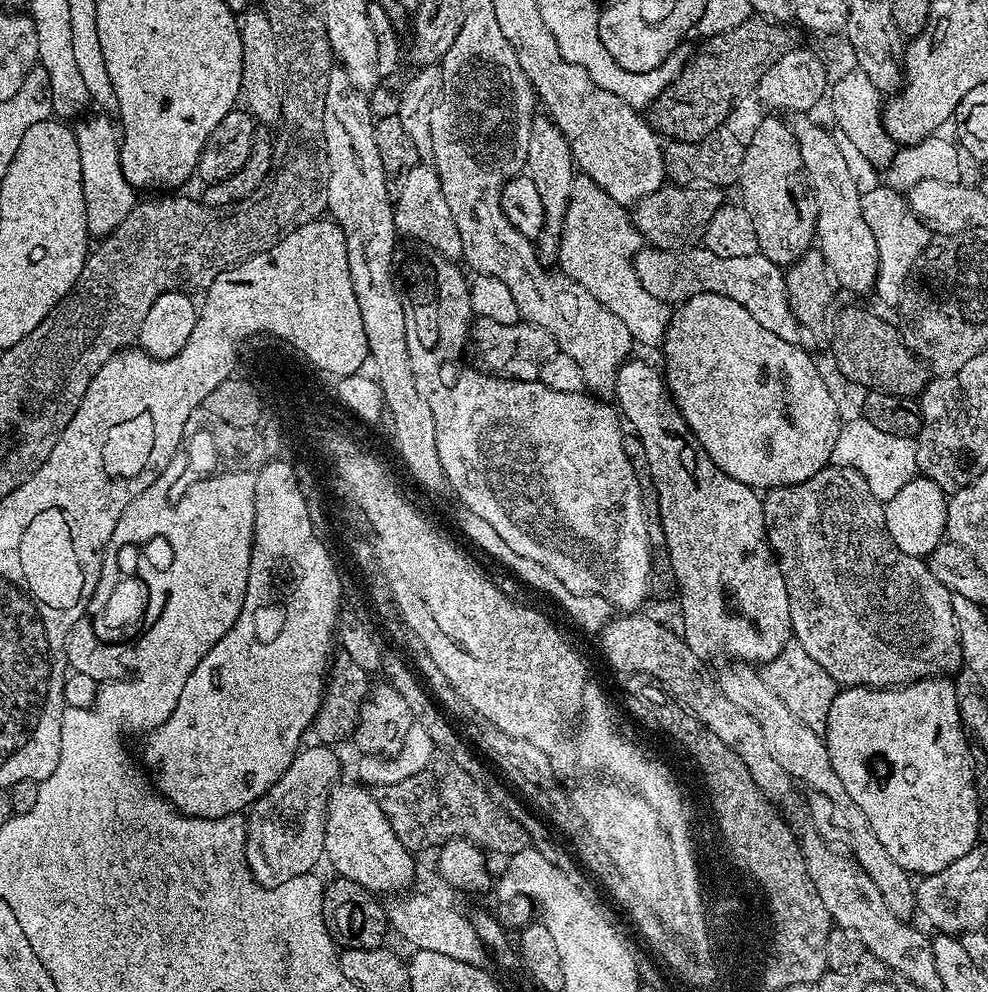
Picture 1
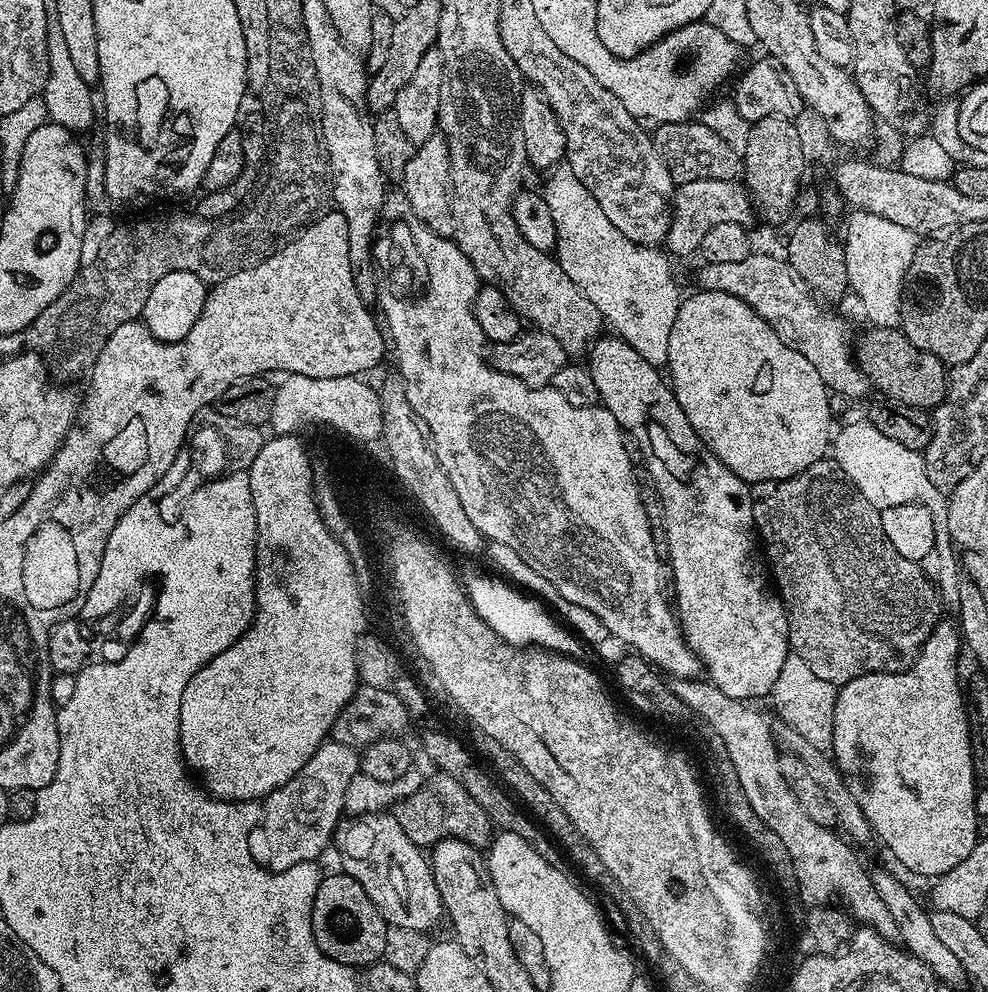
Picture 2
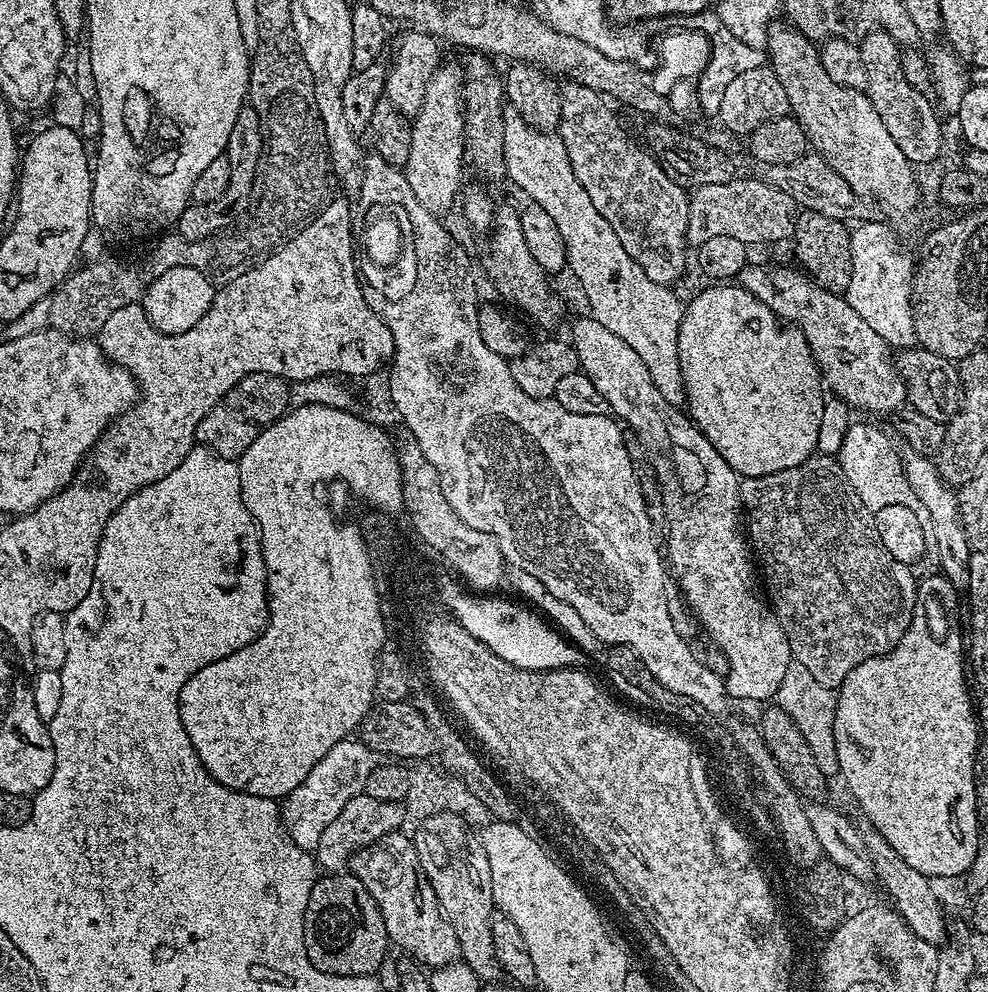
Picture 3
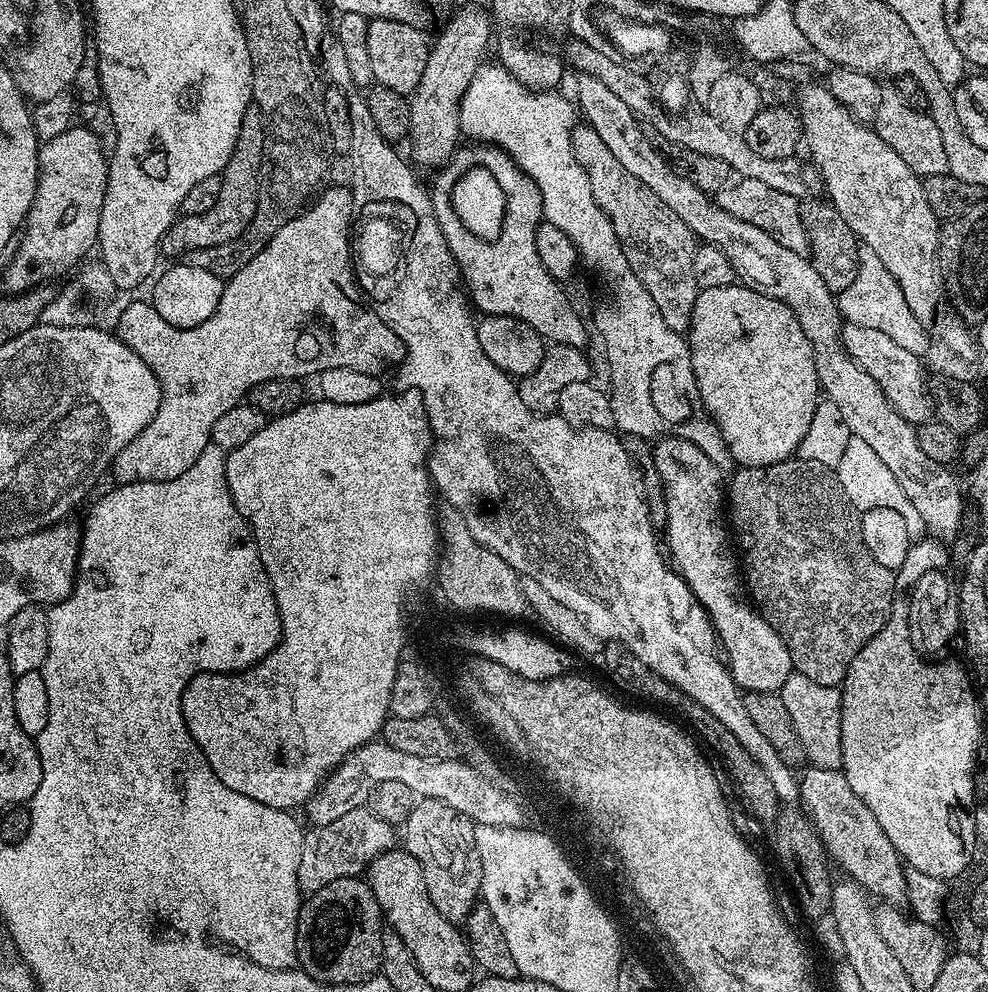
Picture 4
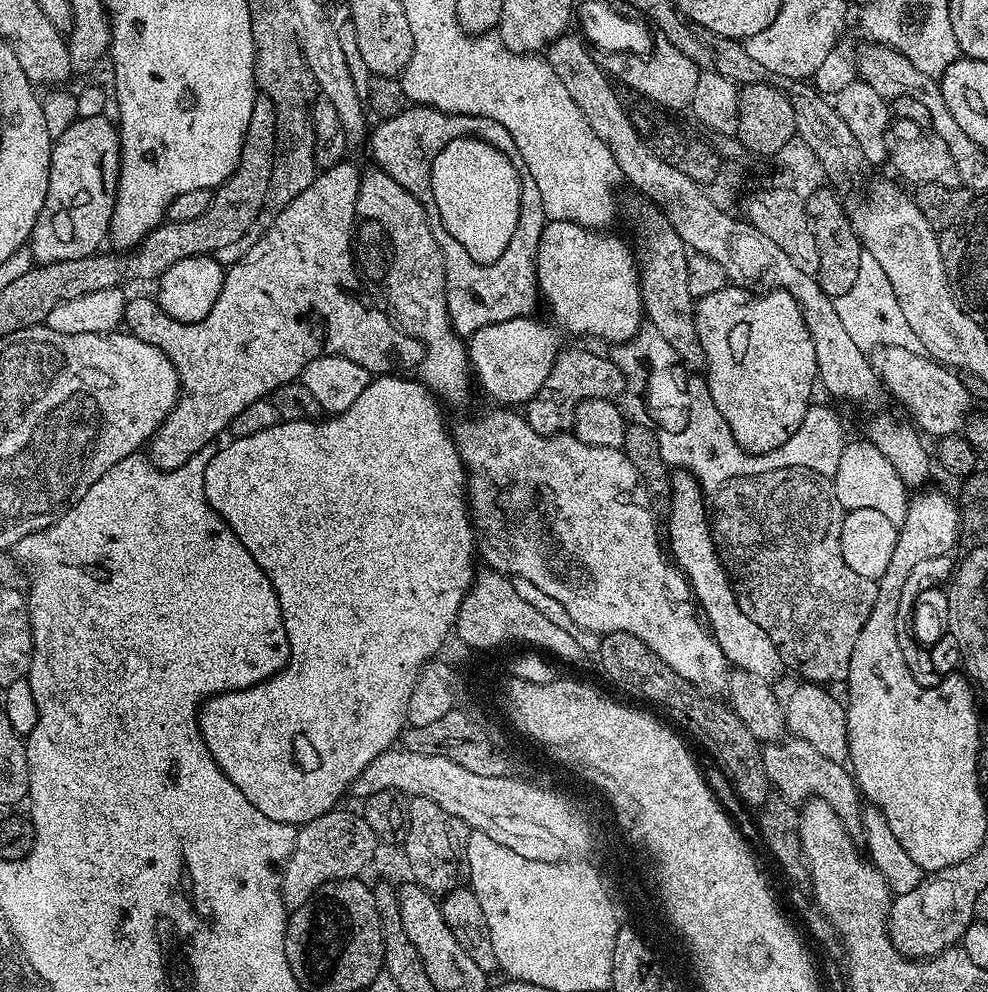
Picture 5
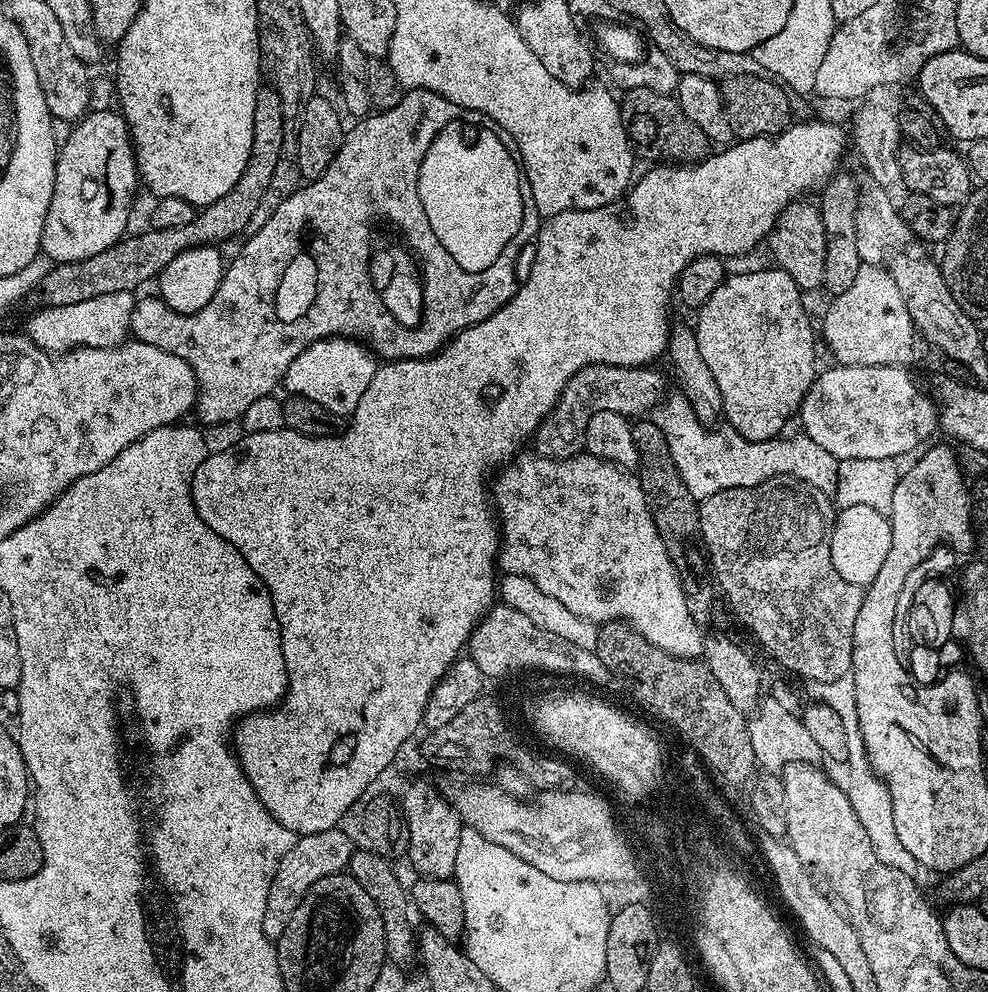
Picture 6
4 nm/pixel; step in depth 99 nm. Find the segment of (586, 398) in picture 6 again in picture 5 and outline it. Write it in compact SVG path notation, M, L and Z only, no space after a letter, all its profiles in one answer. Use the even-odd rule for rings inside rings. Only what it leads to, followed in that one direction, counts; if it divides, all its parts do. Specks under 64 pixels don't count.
M565 347L552 363L542 390L530 398L522 415L524 421L543 436L558 436L567 433L574 422L574 410L586 398L616 400L624 394L624 375L622 370L607 355L599 356L588 348Z

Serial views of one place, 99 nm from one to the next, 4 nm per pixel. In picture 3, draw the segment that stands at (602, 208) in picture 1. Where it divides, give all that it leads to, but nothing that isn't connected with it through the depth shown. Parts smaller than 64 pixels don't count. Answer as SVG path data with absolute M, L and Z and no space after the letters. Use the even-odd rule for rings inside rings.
M519 125L521 136L504 137L505 169L520 168L513 174L512 180L528 192L527 199L542 206L562 233L562 242L566 242L567 271L572 271L574 279L584 291L584 300L588 303L587 311L606 330L611 330L646 362L650 372L650 382L658 388L666 402L680 406L685 403L684 379L678 362L678 330L684 317L682 300L672 293L671 287L650 282L642 270L626 254L614 226L598 214L598 206L590 202L590 194L582 190L582 182L574 178L574 166L566 154L566 146L559 134L549 134L530 125Z

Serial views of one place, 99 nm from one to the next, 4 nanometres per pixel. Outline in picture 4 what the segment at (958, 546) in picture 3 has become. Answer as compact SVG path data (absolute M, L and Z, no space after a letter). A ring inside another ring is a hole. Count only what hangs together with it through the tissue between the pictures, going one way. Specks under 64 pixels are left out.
M583 74L575 78L574 100L579 115L594 130L598 130L598 138L606 142L610 154L614 154L614 158L618 158L618 162L622 162L622 166L626 166L626 170L630 170L630 174L642 182L642 186L650 186L650 190L654 190L654 194L658 194L658 198L686 222L697 241L718 246L718 250L726 254L730 266L734 266L739 283L790 306L802 326L802 334L806 334L814 350L814 366L818 370L823 395L834 402L834 406L838 406L853 436L862 438L862 442L871 446L874 454L882 458L883 465L888 466L894 477L898 478L898 485L902 486L903 492L914 504L914 510L918 510L925 529L941 542L954 539L964 520L964 500L966 504L965 493L964 496L960 493L961 481L956 474L941 471L931 451L921 452L914 425L902 418L894 406L890 406L878 382L874 382L874 378L870 378L870 374L866 374L866 370L862 370L862 366L850 358L844 349L842 317L836 296L826 286L826 282L822 282L822 274L818 274L811 259L794 254L794 250L770 238L766 230L758 230L758 226L726 214L709 193L698 190L694 182L686 182L686 178L670 167L661 153L660 156L656 153L655 146L644 137L645 129L641 121L632 113L630 106L622 102L622 98L598 82L598 78Z

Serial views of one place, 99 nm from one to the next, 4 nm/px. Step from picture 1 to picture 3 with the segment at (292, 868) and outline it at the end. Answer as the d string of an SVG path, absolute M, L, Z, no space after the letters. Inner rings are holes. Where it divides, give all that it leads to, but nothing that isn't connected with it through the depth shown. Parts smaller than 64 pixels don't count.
M349 738L338 742L310 774L306 774L306 782L298 786L290 795L283 797L280 816L284 819L284 828L290 838L300 848L314 850L322 838L322 830L342 814L342 806L350 802L350 798L361 795L366 786L366 778L376 769L378 757L358 738Z

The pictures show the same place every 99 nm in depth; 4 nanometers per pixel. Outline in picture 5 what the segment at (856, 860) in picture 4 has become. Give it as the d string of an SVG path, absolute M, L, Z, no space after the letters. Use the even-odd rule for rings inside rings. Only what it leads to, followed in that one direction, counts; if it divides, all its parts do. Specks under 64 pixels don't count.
M795 738L765 747L763 754L768 783L775 791L776 788L780 791L777 793L783 799L796 806L803 805L813 798L826 802L836 811L849 832L856 834L861 831L862 797L851 771L845 765L830 762L830 758L822 758L822 754L818 754L818 750L810 746L810 742L802 742Z

